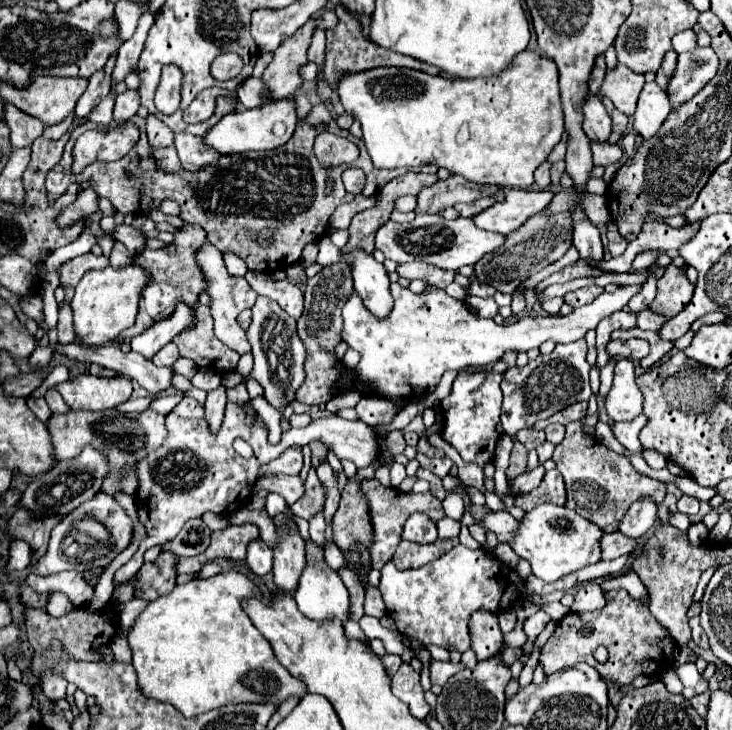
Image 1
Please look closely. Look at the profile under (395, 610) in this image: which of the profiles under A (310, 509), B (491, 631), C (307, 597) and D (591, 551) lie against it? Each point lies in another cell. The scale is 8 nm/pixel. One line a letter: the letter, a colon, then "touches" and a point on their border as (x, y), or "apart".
A: apart
B: touches (469, 618)
C: apart
D: touches (546, 581)

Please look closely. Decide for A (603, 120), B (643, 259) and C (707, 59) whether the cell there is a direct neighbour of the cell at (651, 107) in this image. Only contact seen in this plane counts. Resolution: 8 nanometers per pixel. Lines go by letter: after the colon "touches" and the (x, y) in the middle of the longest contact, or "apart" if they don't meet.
A: apart
B: apart
C: touches (668, 100)

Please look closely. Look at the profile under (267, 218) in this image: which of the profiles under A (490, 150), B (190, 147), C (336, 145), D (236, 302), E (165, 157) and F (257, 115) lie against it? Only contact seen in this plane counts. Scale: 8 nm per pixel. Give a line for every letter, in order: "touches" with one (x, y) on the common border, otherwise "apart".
A: touches (375, 165)
B: touches (202, 167)
C: touches (340, 136)
D: touches (216, 247)
E: touches (163, 168)
F: touches (264, 150)

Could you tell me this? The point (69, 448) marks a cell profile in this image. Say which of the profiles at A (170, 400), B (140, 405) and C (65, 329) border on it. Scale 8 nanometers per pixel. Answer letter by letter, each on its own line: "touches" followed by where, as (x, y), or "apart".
A: touches (157, 411)
B: touches (120, 411)
C: apart

